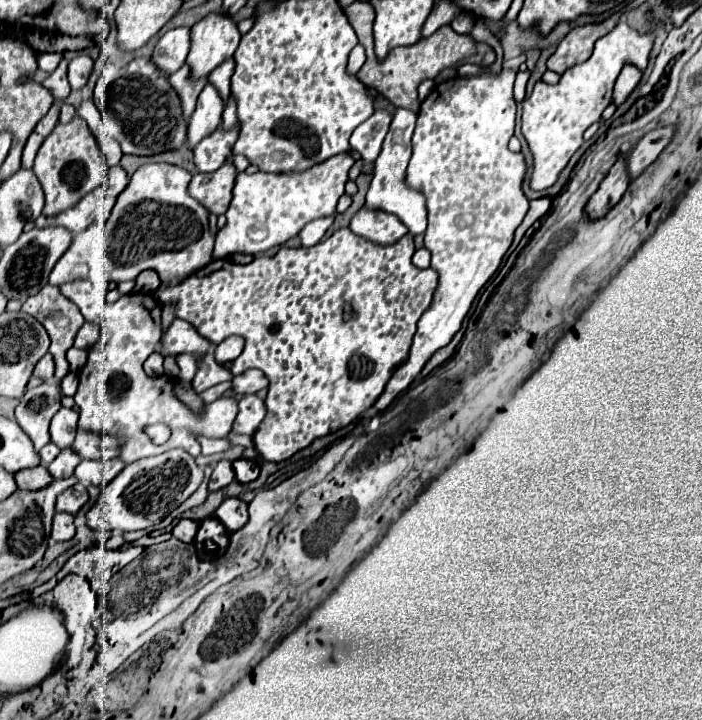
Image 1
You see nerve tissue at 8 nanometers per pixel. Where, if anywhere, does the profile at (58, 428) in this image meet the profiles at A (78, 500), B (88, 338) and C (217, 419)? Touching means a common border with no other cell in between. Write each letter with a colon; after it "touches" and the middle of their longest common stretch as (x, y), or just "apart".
A: apart
B: apart
C: touches (77, 420)

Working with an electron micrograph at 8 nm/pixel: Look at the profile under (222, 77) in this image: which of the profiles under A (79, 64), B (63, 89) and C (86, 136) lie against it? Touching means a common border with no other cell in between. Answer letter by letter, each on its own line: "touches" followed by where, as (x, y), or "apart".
A: apart
B: apart
C: apart

